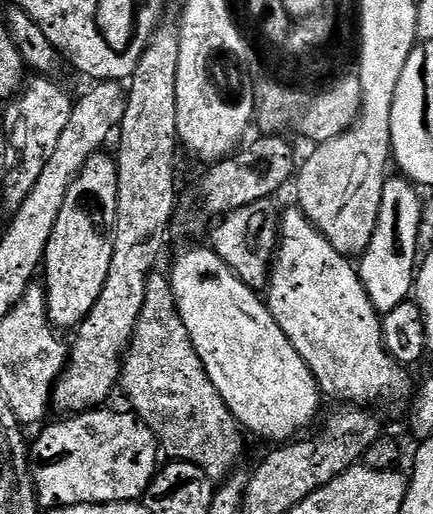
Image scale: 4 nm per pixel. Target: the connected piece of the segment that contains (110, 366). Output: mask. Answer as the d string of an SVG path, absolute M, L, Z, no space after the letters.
M155 32L150 45L144 50L140 62L136 66L134 75L128 81L127 110L124 112L121 127L116 132L116 141L118 140L118 152L116 159L118 161L118 217L114 227L114 249L112 250L112 262L108 266L108 278L100 298L96 298L96 306L86 315L85 320L78 325L76 335L78 341L72 344L68 352L68 363L62 369L62 375L58 377L58 383L54 386L52 404L55 409L59 408L62 414L77 414L79 412L89 412L103 407L102 404L114 392L114 387L119 387L122 378L122 362L126 354L126 349L130 347L130 340L134 337L134 331L140 318L140 310L144 310L144 294L148 290L148 278L155 271L158 259L162 256L162 251L166 248L166 235L170 232L170 223L174 220L174 151L179 151L180 141L178 139L178 123L176 122L176 66L180 66L180 42L178 34L160 34Z

